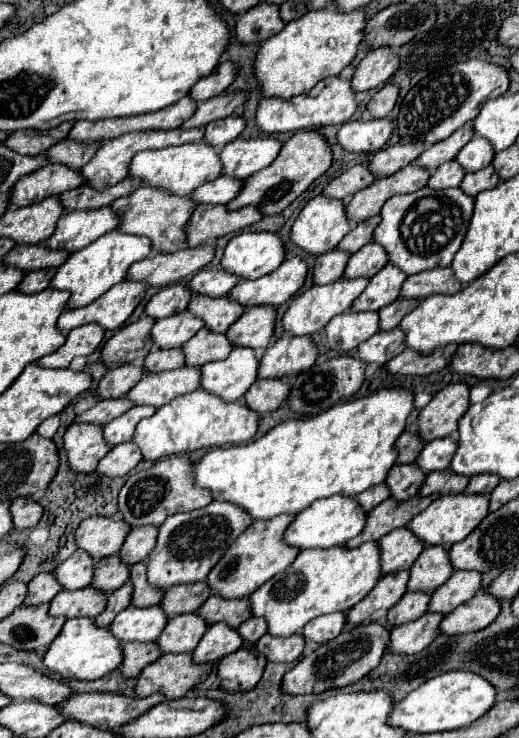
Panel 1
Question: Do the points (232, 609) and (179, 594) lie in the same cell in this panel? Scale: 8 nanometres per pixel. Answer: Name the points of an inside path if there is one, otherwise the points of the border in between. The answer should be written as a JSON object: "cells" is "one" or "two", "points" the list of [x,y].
{"cells":"two","points":[[198,611],[199,608],[201,608],[201,606],[209,599],[209,596],[211,596],[212,593]]}

